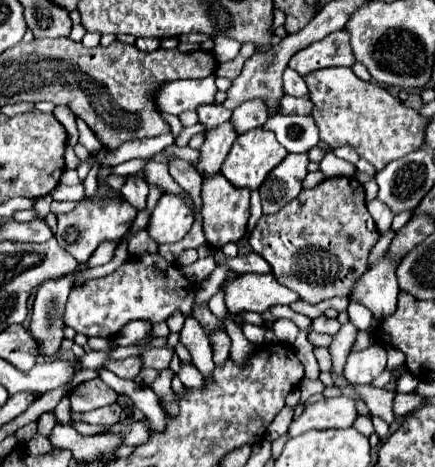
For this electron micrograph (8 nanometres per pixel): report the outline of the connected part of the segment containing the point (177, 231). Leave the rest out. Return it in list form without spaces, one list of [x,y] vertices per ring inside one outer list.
[[[163,194],[151,214],[147,232],[157,244],[181,240],[193,224],[193,212],[185,198],[177,194]]]

